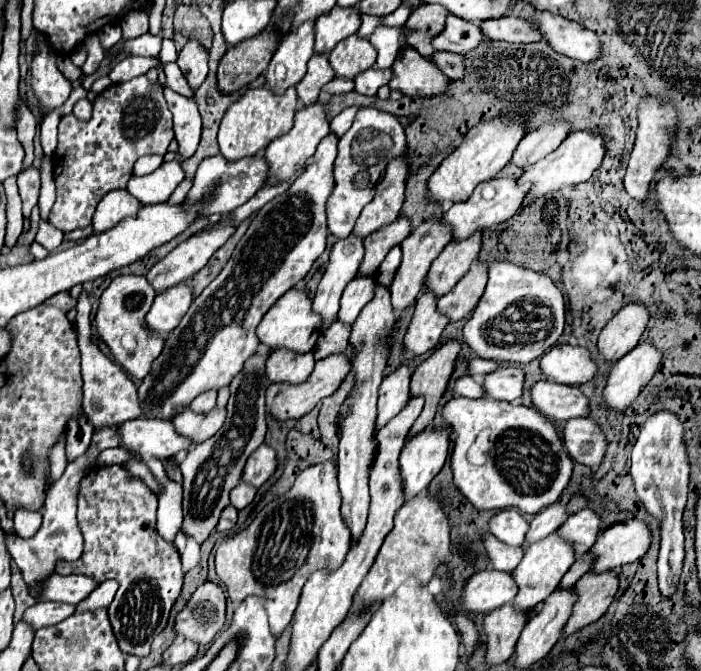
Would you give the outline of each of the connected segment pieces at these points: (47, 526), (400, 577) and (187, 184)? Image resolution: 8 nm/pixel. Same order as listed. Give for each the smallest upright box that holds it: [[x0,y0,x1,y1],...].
[[6,425,120,599],[354,493,450,609],[168,179,192,203]]

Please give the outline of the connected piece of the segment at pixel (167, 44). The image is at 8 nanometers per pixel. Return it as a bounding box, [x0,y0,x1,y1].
[158,39,178,63]

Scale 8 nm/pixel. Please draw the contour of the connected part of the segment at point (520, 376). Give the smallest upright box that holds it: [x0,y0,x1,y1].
[486,367,524,401]

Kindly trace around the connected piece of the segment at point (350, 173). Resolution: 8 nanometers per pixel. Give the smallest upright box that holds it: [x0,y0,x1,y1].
[326,107,406,239]

